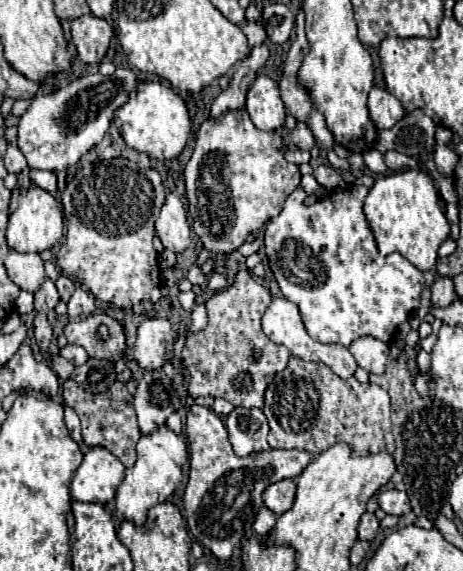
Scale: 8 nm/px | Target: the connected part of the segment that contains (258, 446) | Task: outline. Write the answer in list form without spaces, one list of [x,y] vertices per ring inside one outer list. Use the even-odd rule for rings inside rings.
[[[236,407],[226,417],[226,429],[230,435],[230,443],[238,457],[248,457],[252,453],[270,451],[268,445],[268,421],[260,409],[244,409]]]

